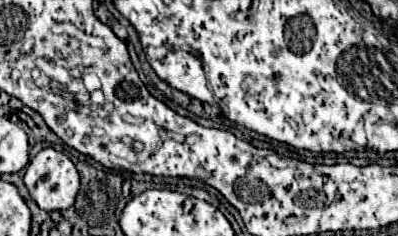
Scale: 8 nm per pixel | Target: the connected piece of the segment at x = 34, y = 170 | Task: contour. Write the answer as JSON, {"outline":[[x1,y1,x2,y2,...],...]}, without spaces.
{"outline":[[43,148,25,168,25,186,41,210,67,210,73,206,79,190,79,172,65,154,55,152,53,148]]}

